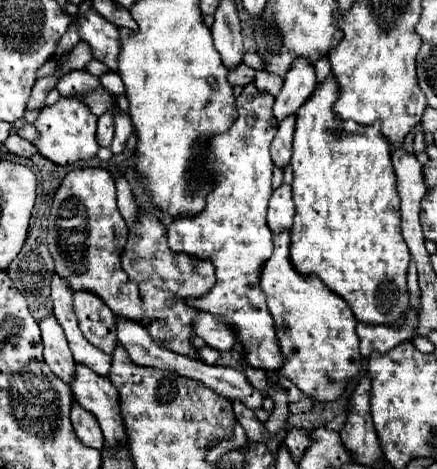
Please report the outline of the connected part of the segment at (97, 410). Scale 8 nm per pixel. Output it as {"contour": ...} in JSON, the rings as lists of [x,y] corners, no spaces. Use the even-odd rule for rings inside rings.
{"contour":[[[76,365],[72,391],[76,403],[90,411],[100,423],[100,429],[104,433],[104,447],[110,447],[110,451],[114,451],[116,447],[126,447],[128,437],[124,421],[120,417],[118,393],[110,379],[98,377],[86,365]]]}

